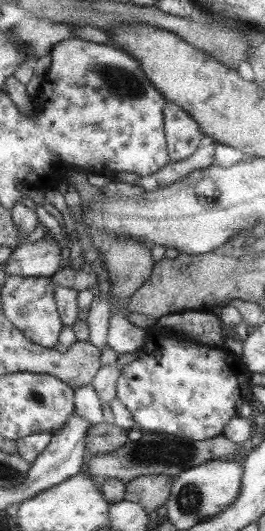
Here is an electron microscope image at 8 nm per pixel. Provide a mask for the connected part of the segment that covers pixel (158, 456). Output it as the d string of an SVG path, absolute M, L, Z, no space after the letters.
M142 431L136 441L127 441L117 450L102 455L90 455L83 464L82 472L91 474L97 479L113 478L125 484L136 477L155 475L175 477L185 470L208 462L208 460L230 460L238 452L239 444L226 436L217 435L208 439L196 441L184 436L172 435L161 431Z

